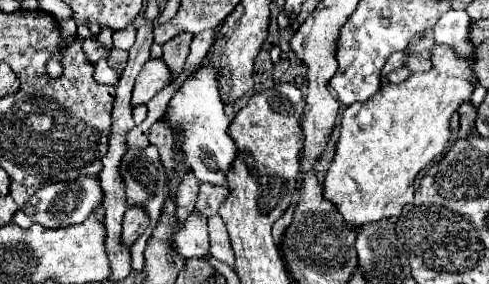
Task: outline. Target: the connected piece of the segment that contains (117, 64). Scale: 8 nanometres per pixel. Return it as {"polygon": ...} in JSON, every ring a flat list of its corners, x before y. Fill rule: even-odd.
{"polygon":[[112,49,106,61,108,61,108,65,110,65,114,71,122,71,122,69,126,67,126,61,128,61,128,51]]}

